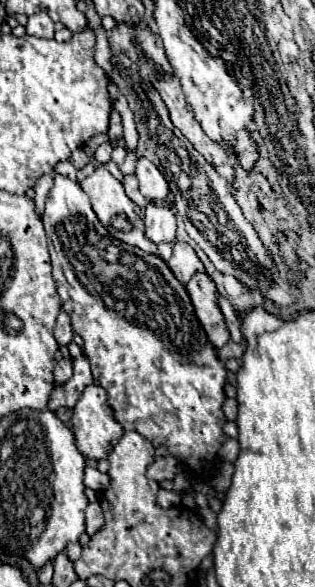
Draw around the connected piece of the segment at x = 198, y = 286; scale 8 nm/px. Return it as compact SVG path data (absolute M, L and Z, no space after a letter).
M195 273L191 281L187 283L189 297L195 307L195 315L201 321L203 329L207 331L209 341L215 347L223 347L229 341L229 331L225 325L225 319L221 315L221 309L217 305L217 287L213 279L207 273Z

